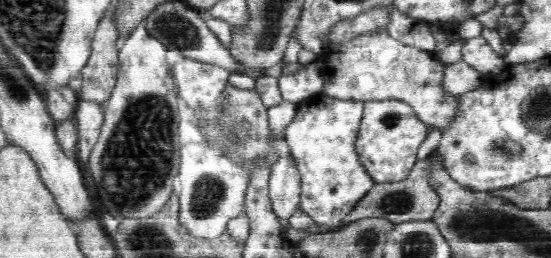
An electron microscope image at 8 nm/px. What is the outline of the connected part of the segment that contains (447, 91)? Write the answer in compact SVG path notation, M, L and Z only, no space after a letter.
M465 62L443 64L439 87L444 97L458 96L478 85L482 73Z

